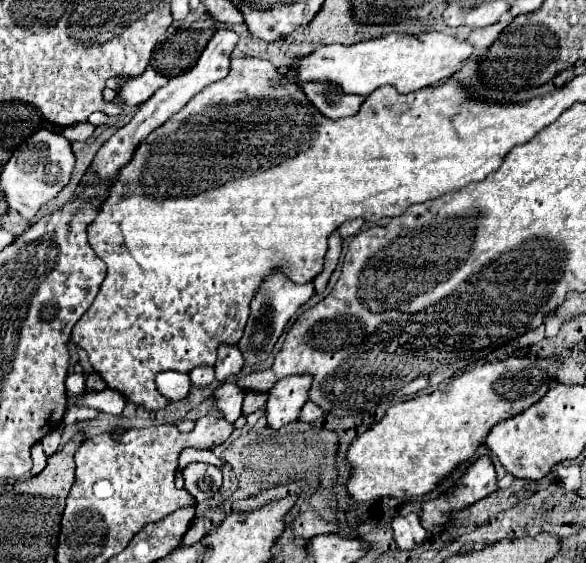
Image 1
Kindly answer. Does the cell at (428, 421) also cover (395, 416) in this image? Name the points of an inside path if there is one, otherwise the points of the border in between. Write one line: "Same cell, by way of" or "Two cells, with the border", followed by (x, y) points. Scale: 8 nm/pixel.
Same cell, by way of (411, 425)

